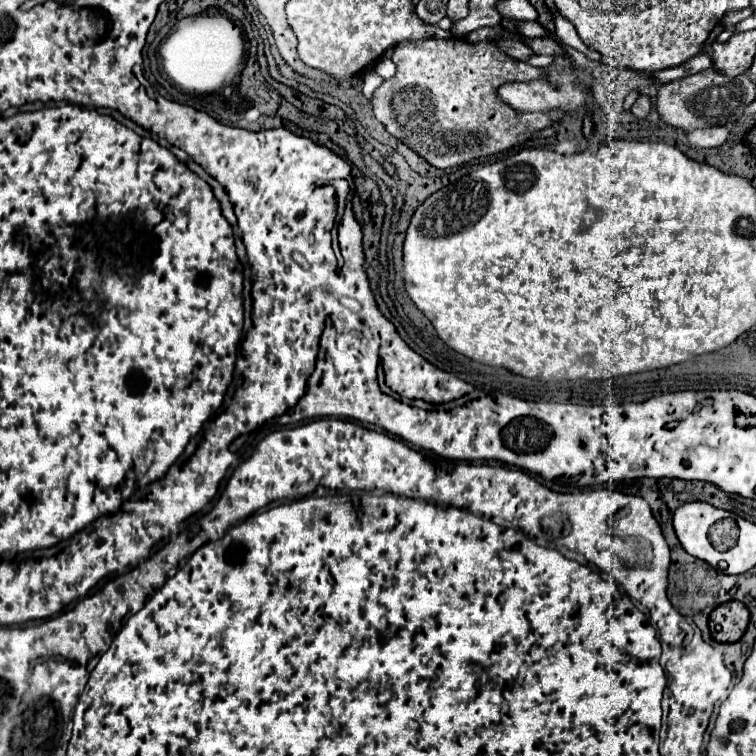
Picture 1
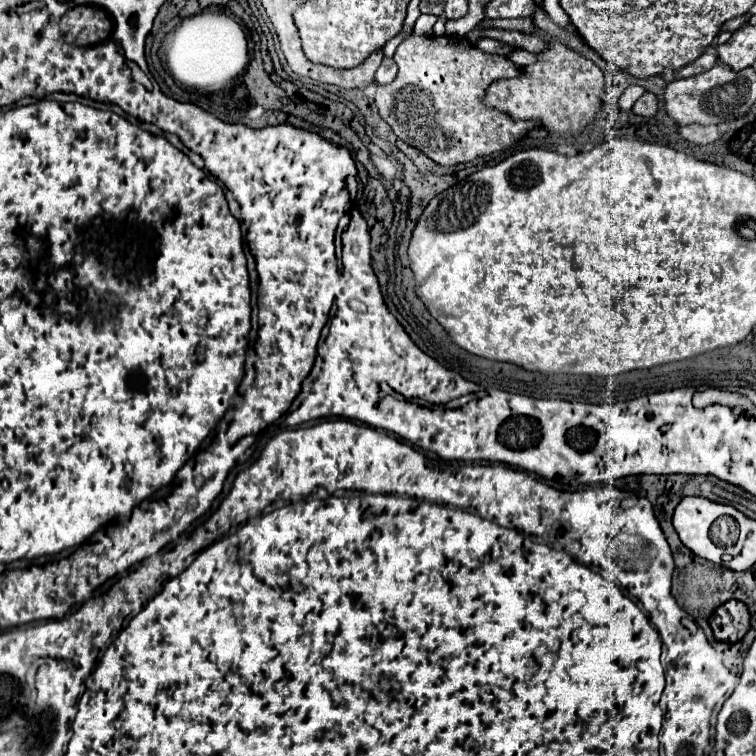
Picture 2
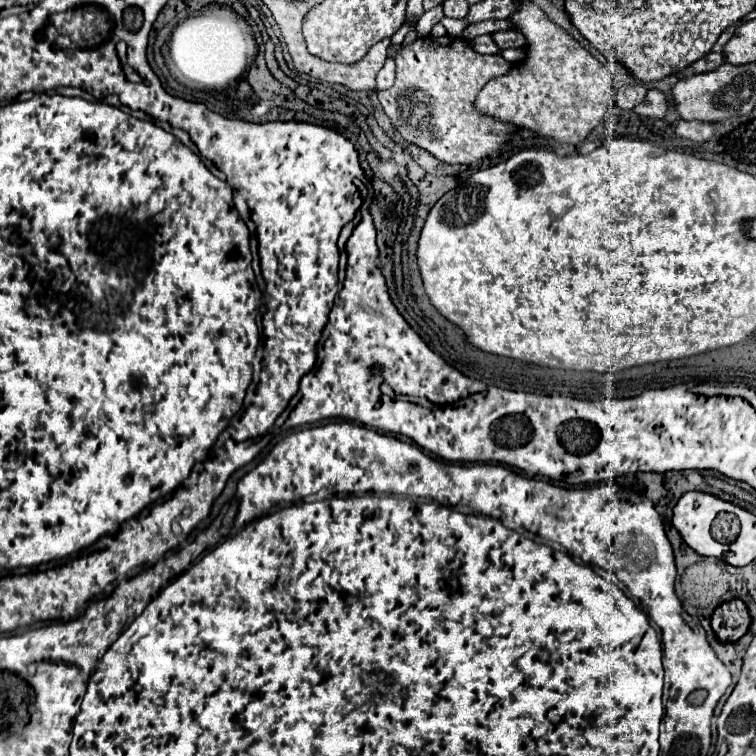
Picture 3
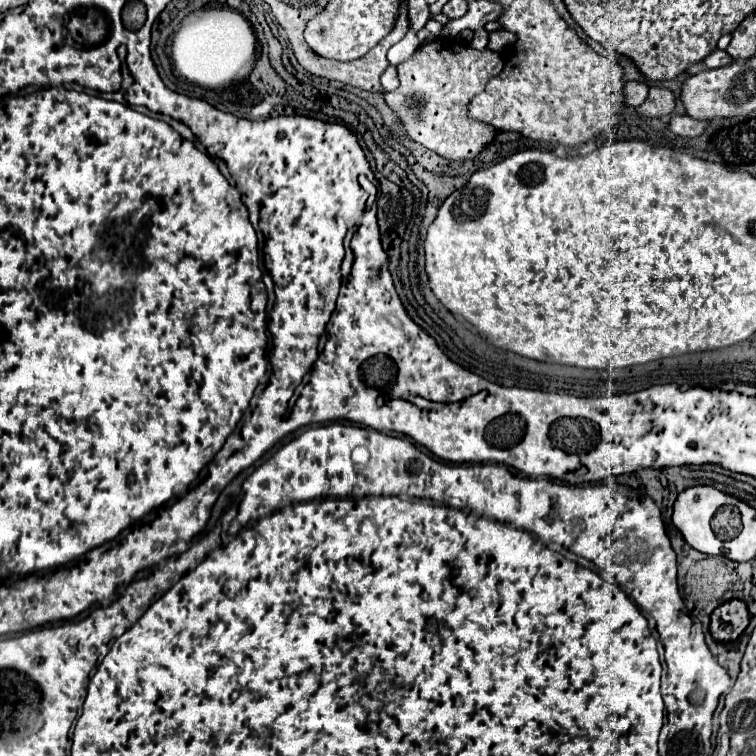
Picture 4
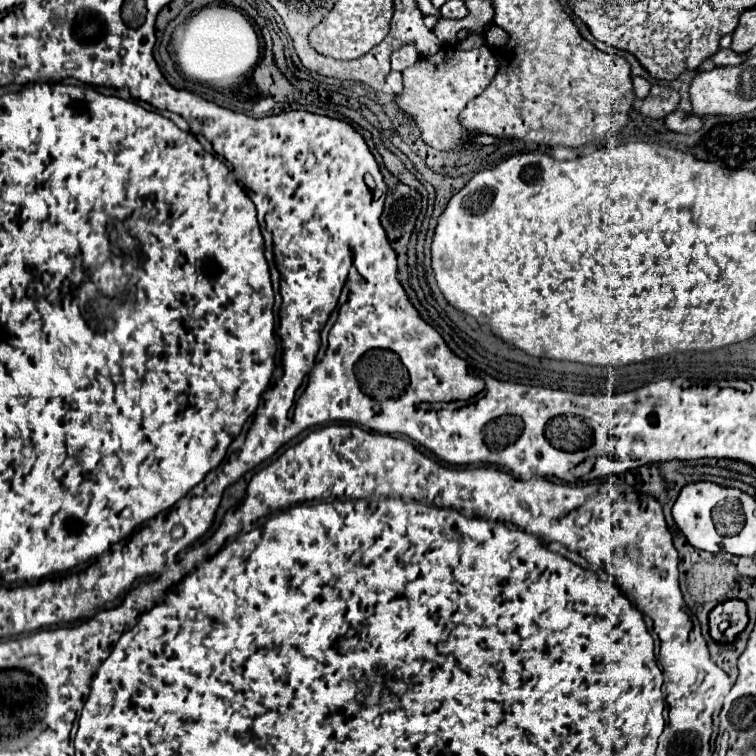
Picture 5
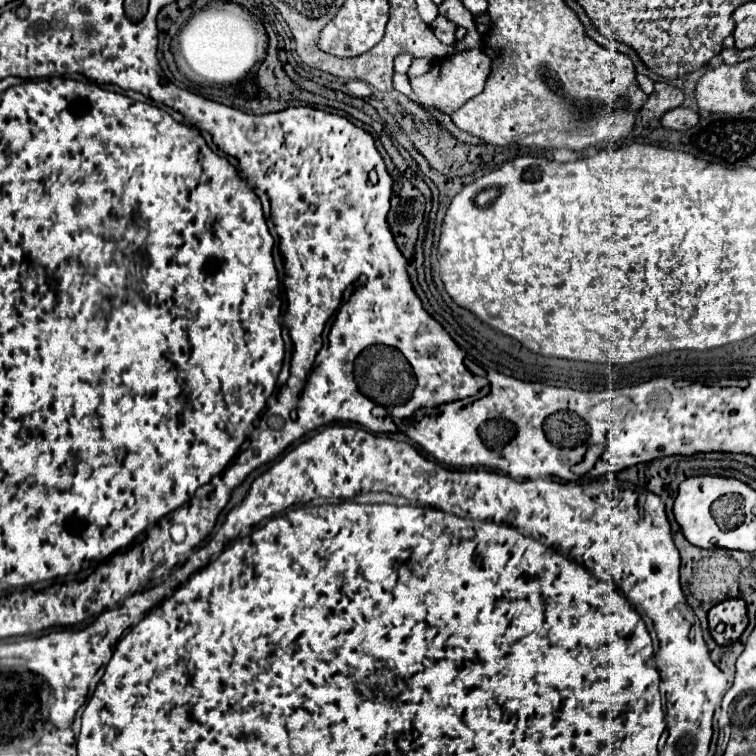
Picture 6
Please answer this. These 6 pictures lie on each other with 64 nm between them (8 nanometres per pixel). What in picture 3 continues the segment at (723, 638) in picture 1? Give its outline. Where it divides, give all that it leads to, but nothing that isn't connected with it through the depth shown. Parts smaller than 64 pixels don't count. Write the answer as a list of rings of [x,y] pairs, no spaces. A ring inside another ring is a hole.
[[[742,600],[720,604],[712,614],[712,630],[720,642],[736,642],[748,632],[750,614]]]

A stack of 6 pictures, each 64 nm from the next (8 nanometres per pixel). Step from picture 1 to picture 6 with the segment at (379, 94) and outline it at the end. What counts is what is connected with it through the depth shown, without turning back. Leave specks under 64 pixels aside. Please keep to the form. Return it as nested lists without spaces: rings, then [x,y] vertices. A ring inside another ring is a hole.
[[[464,50],[452,58],[432,62],[432,70],[428,74],[410,78],[410,82],[412,82],[414,94],[418,96],[420,104],[424,104],[428,108],[440,108],[446,114],[452,114],[452,110],[456,110],[460,106],[460,102],[470,100],[484,88],[488,74],[490,74],[488,56],[484,56],[482,50]]]

